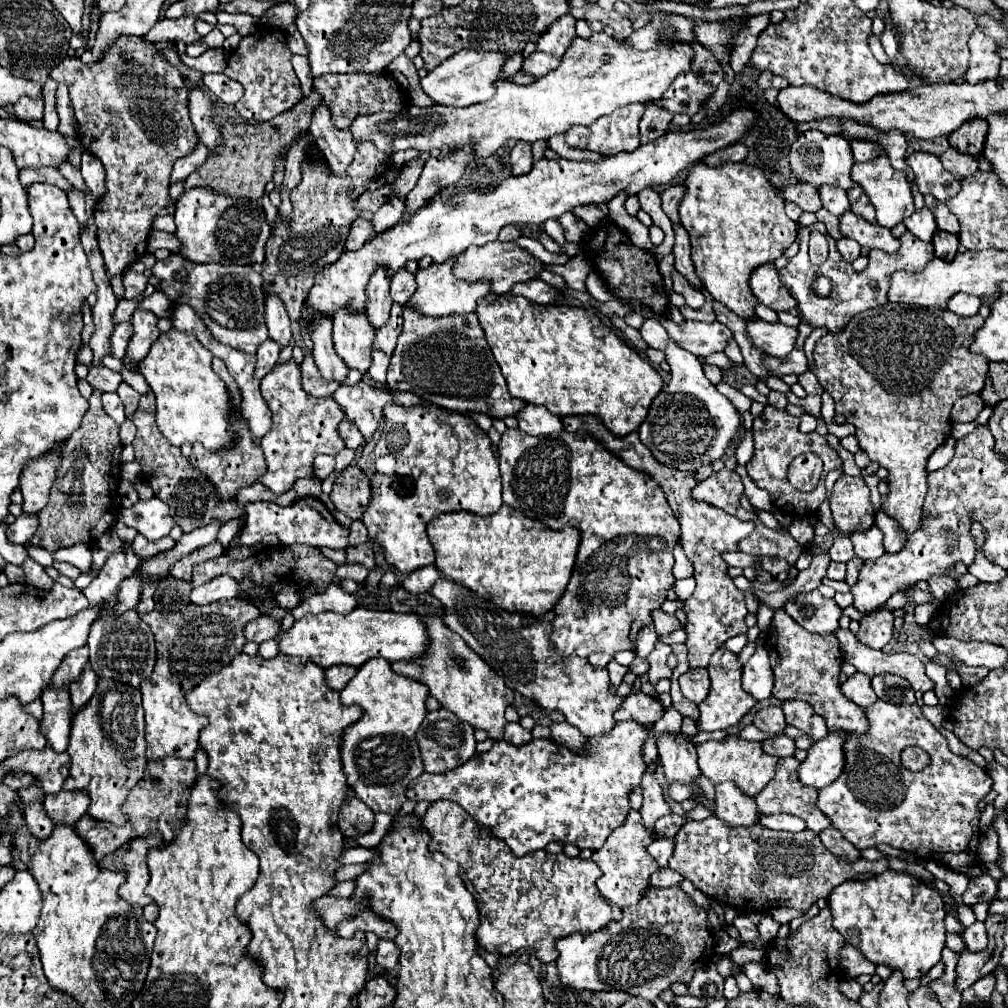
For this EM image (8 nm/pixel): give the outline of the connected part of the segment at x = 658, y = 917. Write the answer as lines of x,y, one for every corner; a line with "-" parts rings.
679,886
651,888
623,918
611,924
613,934
573,934
557,940
557,970
563,986
573,990
625,990
653,1002
673,982
691,982
703,950
713,950
707,912

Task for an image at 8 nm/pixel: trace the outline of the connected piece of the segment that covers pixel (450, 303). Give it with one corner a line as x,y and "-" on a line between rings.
445,260
443,264
431,264
427,270
417,270
415,280
417,280
417,290
409,298
405,306
417,308
423,316
433,316
433,318
443,318
451,314
469,314
475,312
477,300
485,298
489,294
489,284
479,282
479,284
465,284
463,280
457,280
451,274
453,260

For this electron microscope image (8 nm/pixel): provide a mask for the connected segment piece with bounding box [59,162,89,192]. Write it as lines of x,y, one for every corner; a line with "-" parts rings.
63,162
63,164
59,166
59,172
61,172
75,188
81,188
83,192
89,192
89,188
85,186
85,182
83,182
83,178
81,178
81,172
75,170
75,168
71,166
71,162

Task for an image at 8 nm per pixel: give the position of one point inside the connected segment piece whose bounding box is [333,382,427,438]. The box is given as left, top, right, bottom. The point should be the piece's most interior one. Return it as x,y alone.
363,405

